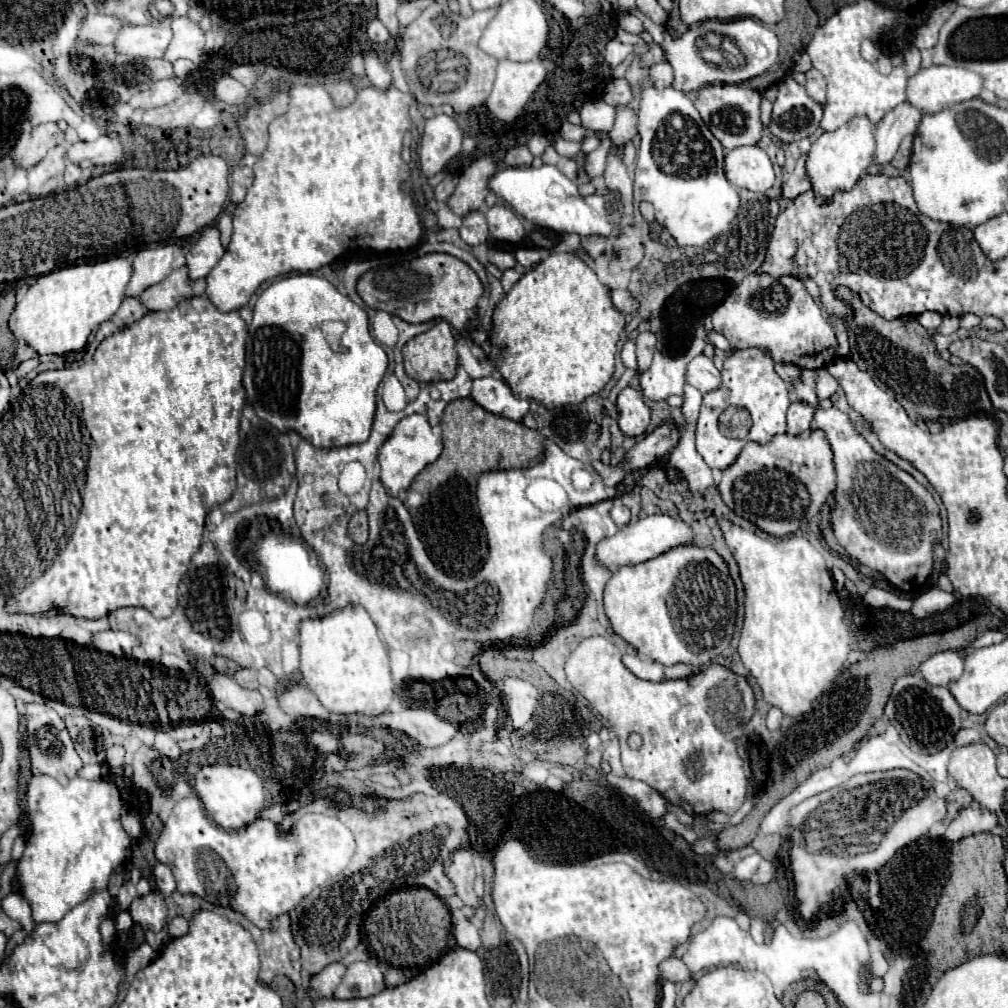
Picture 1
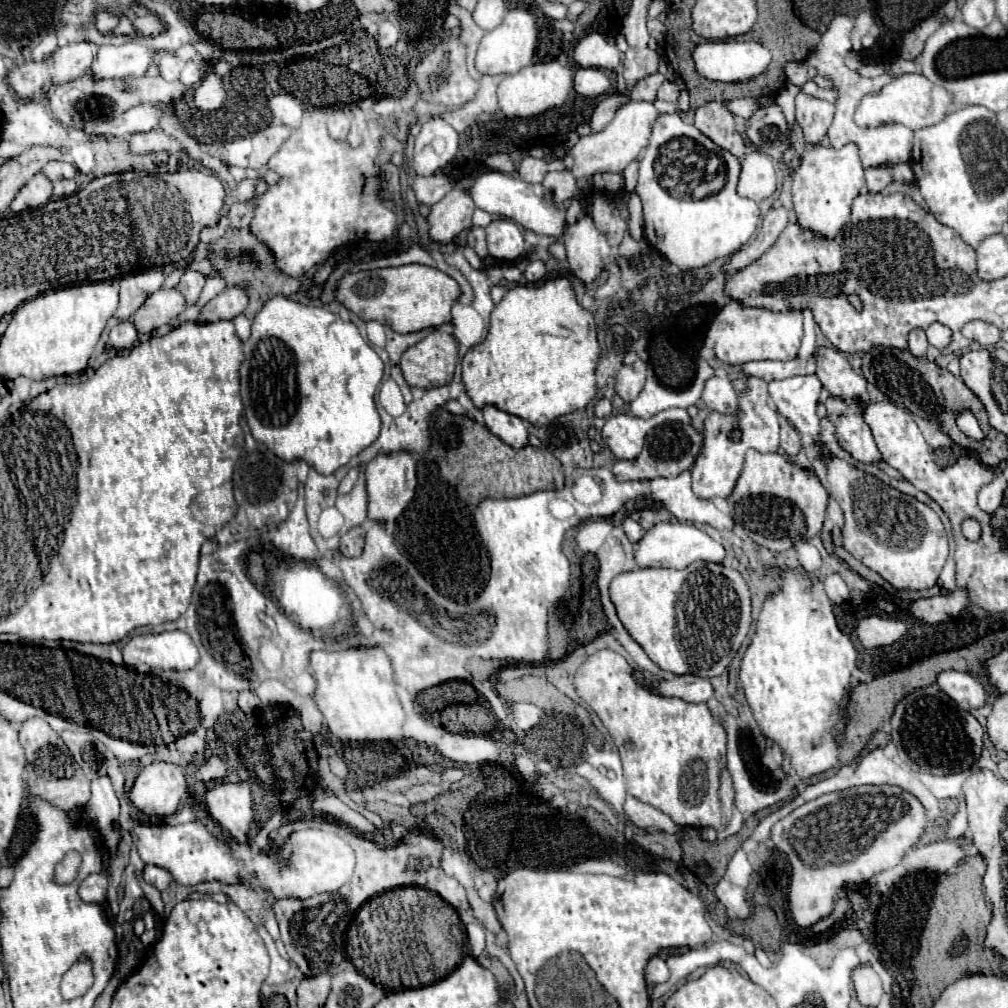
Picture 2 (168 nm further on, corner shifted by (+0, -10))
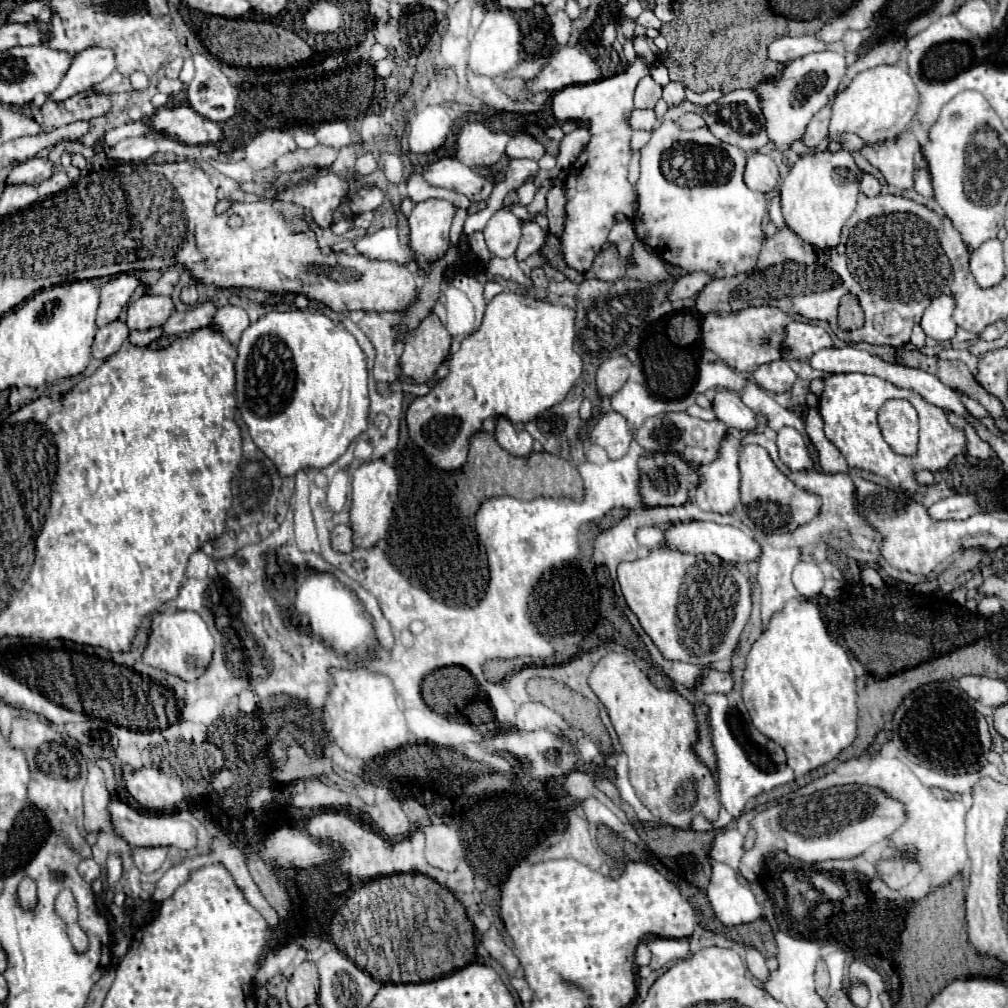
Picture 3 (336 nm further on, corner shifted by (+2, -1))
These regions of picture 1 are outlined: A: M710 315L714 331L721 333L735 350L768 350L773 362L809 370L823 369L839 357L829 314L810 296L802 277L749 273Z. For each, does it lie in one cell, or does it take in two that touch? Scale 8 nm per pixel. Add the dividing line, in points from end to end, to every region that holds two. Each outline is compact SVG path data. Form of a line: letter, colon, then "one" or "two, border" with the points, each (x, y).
A: one

